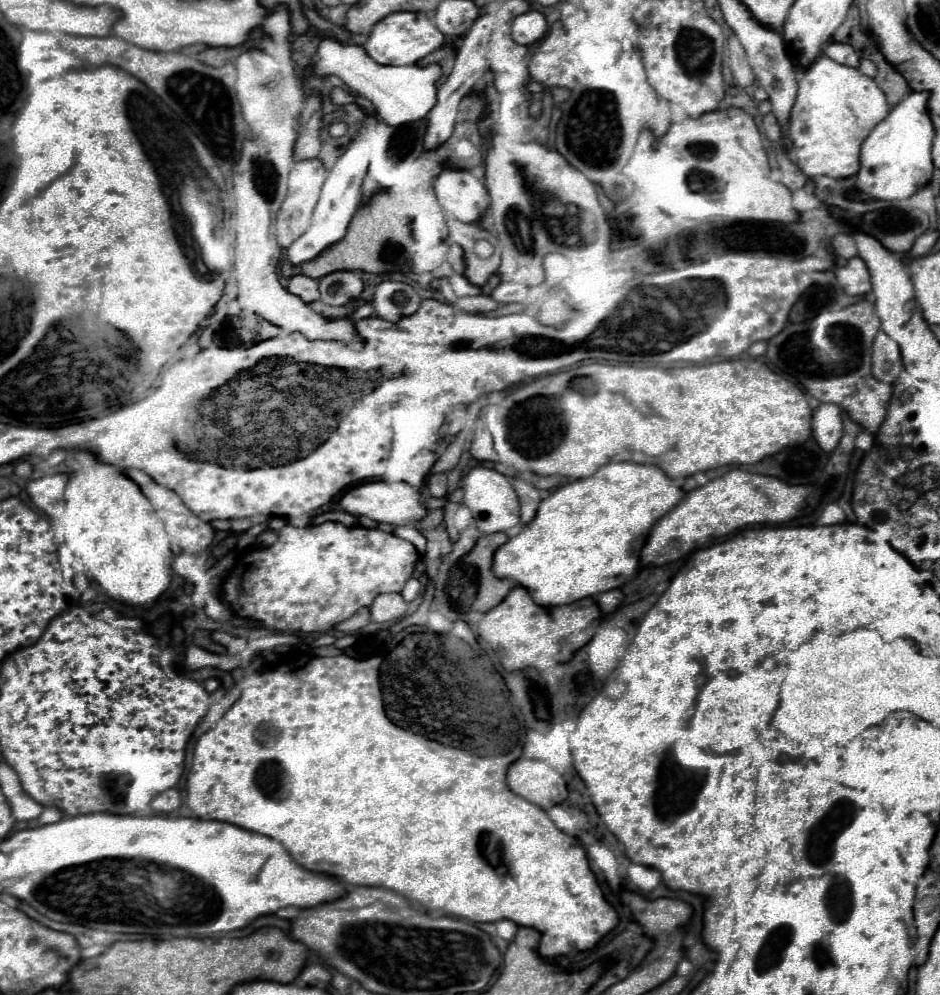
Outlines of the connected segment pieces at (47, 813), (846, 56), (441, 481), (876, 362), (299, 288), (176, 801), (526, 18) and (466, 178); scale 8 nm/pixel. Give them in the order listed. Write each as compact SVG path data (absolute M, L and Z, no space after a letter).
M47 807L41 815L39 815L39 825L47 825L47 823L55 823L55 821L59 821L63 815L61 815L61 811L57 811L55 807Z
M829 43L829 45L823 49L823 53L825 53L829 59L833 59L833 61L837 61L837 63L841 63L841 65L859 67L859 57L857 57L857 53L853 51L851 45L845 45L845 43Z
M437 473L429 477L429 493L433 497L445 497L447 493L447 483L445 483L445 473Z
M879 331L873 341L873 375L883 383L895 385L899 379L901 367L903 367L903 361L901 361L899 345L889 335Z
M293 275L289 279L287 291L297 295L299 299L303 299L305 303L317 301L319 299L319 287L317 287L317 279L307 277L307 275Z
M169 789L161 795L157 795L157 799L153 799L151 803L151 809L157 811L157 813L173 813L177 811L181 805L181 795L177 789Z
M527 11L513 19L513 41L519 45L533 45L547 33L547 21L539 11Z
M443 165L435 179L435 195L441 207L463 223L481 219L489 207L487 187L469 169L455 169Z

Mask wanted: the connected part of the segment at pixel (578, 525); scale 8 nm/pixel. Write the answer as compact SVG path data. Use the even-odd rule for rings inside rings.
M607 463L595 475L571 481L539 503L531 523L495 551L493 573L525 587L541 607L557 607L621 587L639 569L639 551L655 525L683 497L683 491L659 467L639 463Z

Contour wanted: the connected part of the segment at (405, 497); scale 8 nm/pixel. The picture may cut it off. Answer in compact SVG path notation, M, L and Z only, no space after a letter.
M369 481L349 489L337 501L337 509L345 513L353 513L353 515L365 515L377 523L389 523L389 525L405 525L427 513L425 507L419 503L417 489L413 489L407 483L387 483L387 481Z

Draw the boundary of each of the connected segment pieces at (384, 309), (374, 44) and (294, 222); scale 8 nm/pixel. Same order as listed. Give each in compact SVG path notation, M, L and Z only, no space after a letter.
M395 281L379 283L375 289L375 297L371 301L377 315L387 321L399 321L401 317L415 313L419 309L419 303L421 299L411 285Z
M391 13L371 29L365 51L379 65L413 65L421 57L439 49L443 39L445 37L441 31L429 21L425 13Z
M303 159L295 163L289 175L289 193L277 215L277 243L283 249L305 233L325 175L327 171L319 159Z

